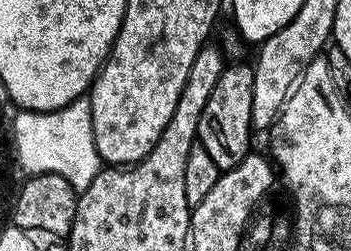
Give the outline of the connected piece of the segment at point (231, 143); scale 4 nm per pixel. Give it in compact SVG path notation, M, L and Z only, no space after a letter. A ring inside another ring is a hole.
M232 62L222 70L222 78L210 90L210 98L206 102L206 110L202 110L202 118L198 122L196 135L198 143L206 146L210 158L218 162L222 170L238 166L250 155L248 148L252 144L254 129L250 118L250 105L254 103L254 67L251 63Z

